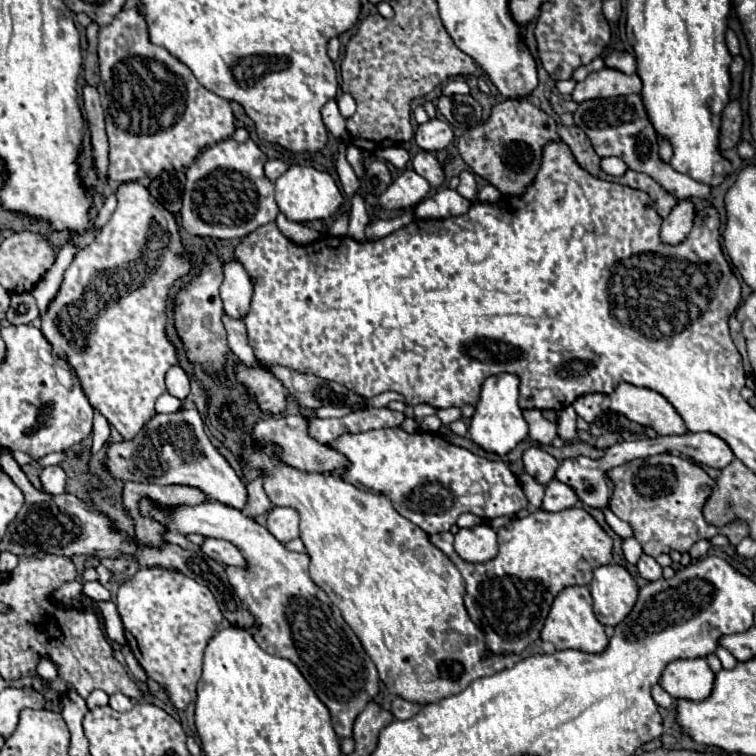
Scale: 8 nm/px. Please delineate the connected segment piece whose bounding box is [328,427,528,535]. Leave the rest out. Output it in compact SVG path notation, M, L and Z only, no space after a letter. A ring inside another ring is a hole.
M372 429L362 433L344 433L342 437L328 443L330 449L338 449L348 459L348 465L342 469L330 471L354 487L384 495L392 501L392 507L418 527L422 527L428 535L448 531L462 513L472 513L482 519L494 519L500 515L514 515L520 509L528 507L526 495L516 479L516 475L508 469L504 461L488 461L480 455L470 453L468 449L454 447L442 437L434 433L406 433L404 429Z

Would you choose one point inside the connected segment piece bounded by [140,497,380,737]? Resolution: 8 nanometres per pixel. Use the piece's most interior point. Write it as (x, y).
(296, 620)

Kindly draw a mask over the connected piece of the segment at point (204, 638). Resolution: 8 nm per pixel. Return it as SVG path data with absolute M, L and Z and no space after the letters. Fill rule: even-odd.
M148 567L118 587L116 605L128 645L138 649L138 663L146 675L166 689L168 699L178 709L186 709L188 703L196 701L204 647L224 619L210 589L174 569Z

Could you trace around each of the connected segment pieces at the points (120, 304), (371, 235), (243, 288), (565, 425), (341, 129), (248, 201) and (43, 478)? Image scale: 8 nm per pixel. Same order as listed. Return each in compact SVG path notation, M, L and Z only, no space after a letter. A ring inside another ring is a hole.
M130 181L118 187L116 197L118 207L110 221L88 247L76 253L72 265L66 269L58 295L50 301L46 313L42 313L40 331L50 341L52 353L62 357L74 369L90 405L128 441L156 415L154 403L166 393L164 375L168 367L178 363L176 347L166 333L168 291L174 281L186 277L200 263L194 255L186 253L174 215L156 201L152 205L152 195L146 187Z
M376 219L376 221L372 221L368 227L366 227L366 235L368 235L368 239L382 239L382 237L386 237L386 235L390 235L390 233L394 233L396 229L400 229L404 225L404 219L390 219L390 221L380 221L380 219Z
M228 261L224 263L224 281L220 285L220 297L224 301L224 311L230 317L244 317L250 307L252 297L252 283L242 269L240 261Z
M572 405L564 407L562 409L562 417L558 421L558 435L564 439L564 441L572 441L576 437L576 411Z
M328 101L328 103L324 105L324 109L322 109L322 121L324 121L326 129L328 129L336 139L348 137L348 131L346 131L346 127L342 125L344 119L342 119L342 115L340 115L340 111L338 111L336 101Z
M224 139L212 147L206 147L196 161L186 171L186 185L182 195L182 225L188 233L198 237L216 237L216 239L240 239L276 219L278 205L274 201L274 185L264 175L266 155L258 149L258 145L248 139L244 143L236 143L234 139Z
M58 465L44 467L42 475L40 475L40 483L42 483L42 491L44 493L62 495L64 493L64 483L66 483L66 473Z

